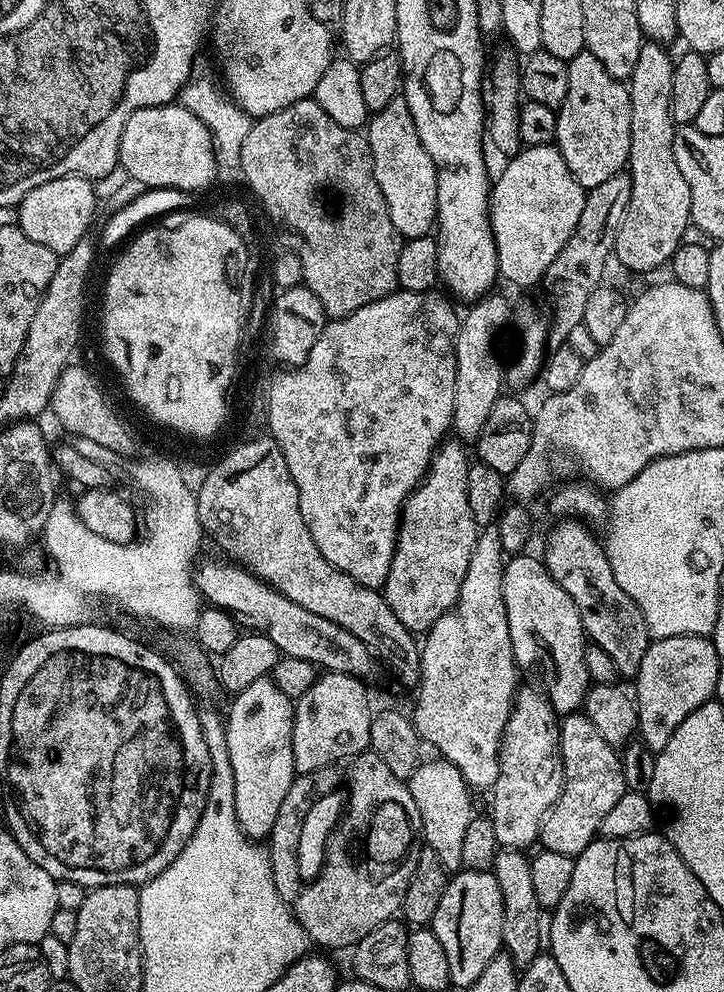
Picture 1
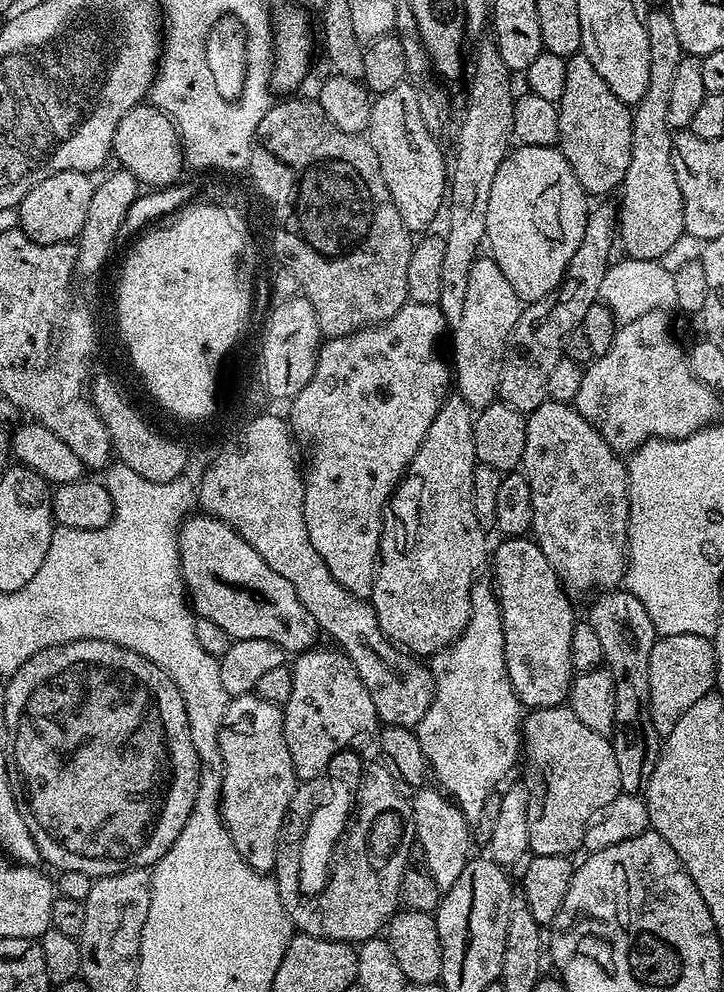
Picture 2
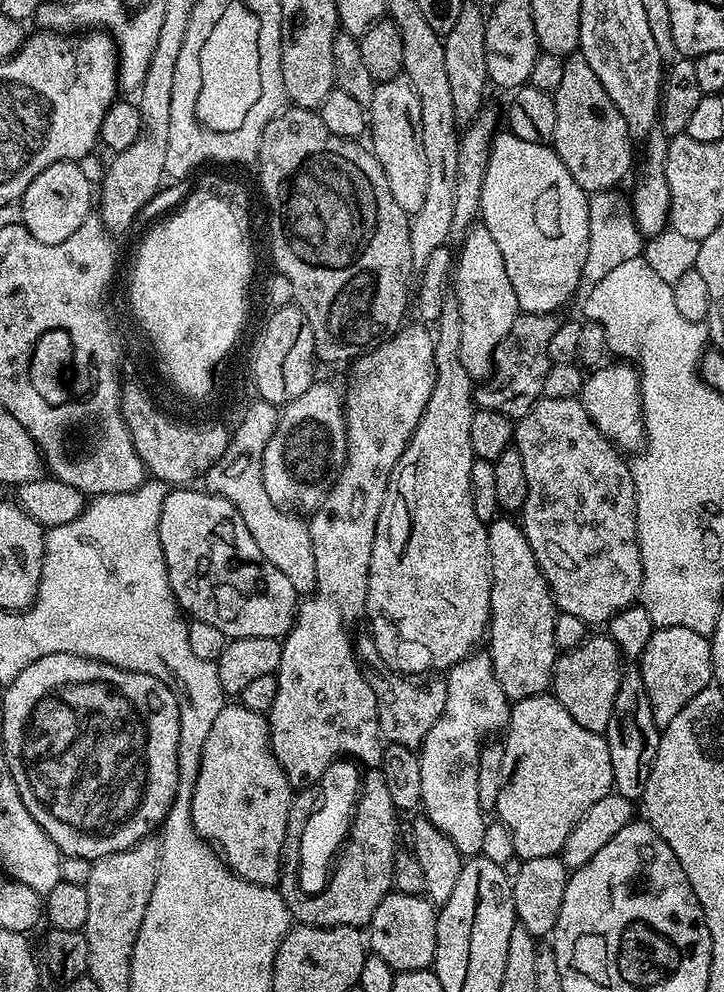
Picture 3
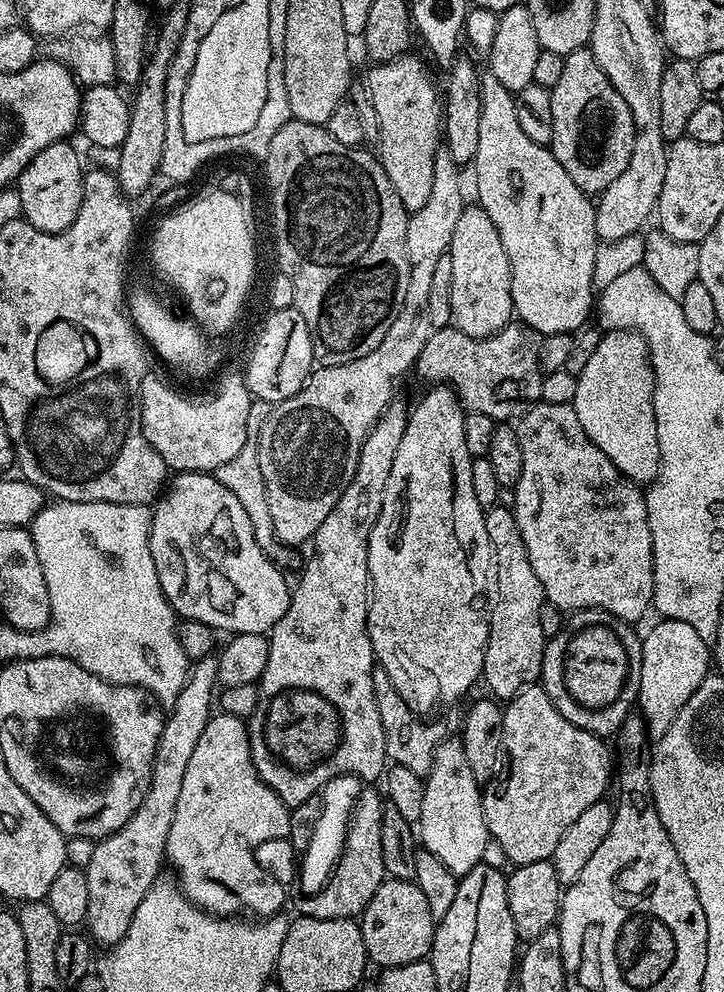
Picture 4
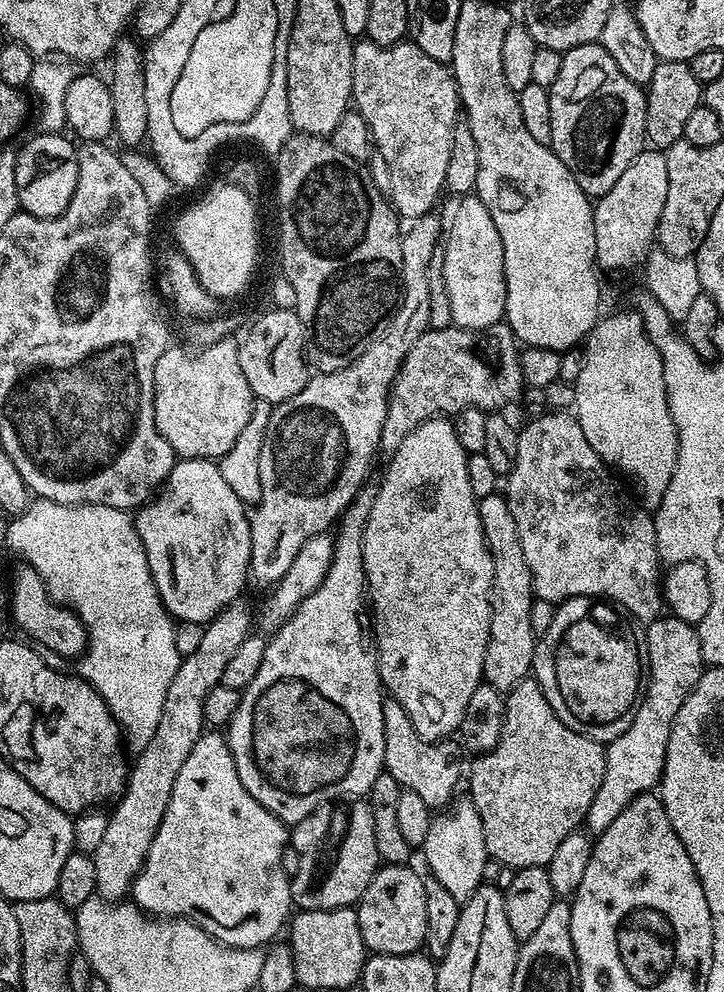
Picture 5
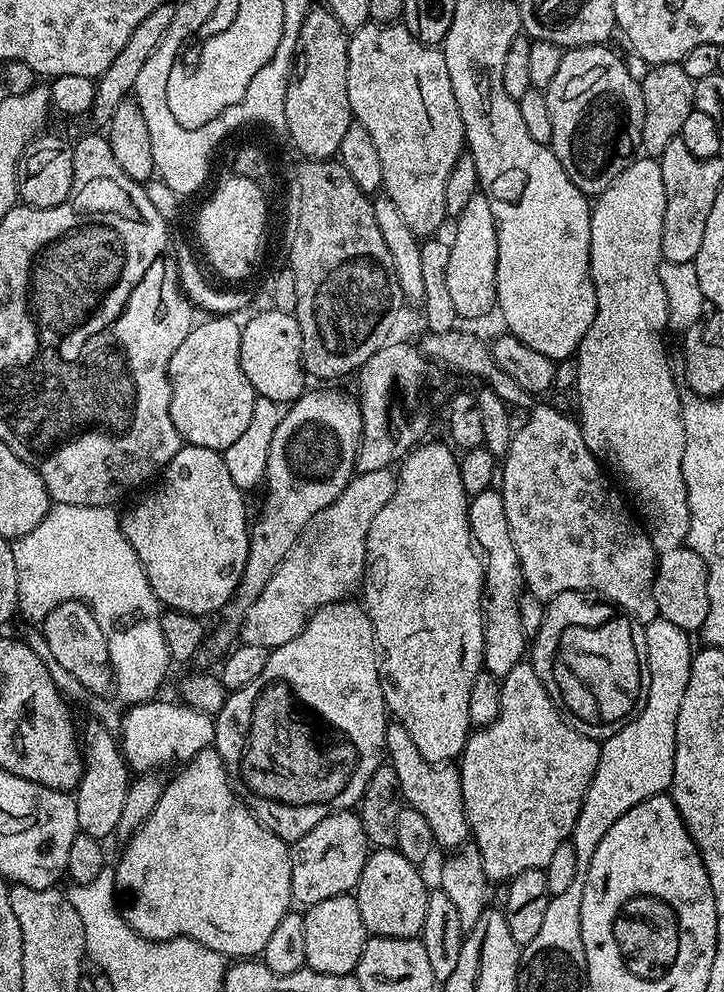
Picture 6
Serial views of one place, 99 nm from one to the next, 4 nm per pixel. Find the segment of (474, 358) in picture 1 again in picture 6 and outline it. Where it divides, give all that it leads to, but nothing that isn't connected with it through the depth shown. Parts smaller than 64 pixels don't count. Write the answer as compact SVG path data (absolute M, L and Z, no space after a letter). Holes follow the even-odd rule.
M482 194L470 198L466 210L455 217L456 233L450 236L450 263L446 266L446 287L461 321L476 320L497 307L498 234L490 202Z

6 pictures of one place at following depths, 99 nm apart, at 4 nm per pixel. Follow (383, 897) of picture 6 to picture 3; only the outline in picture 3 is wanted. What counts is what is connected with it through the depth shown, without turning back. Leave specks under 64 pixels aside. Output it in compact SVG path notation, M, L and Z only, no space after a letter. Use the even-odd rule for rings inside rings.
M389 892L366 925L366 944L393 972L431 969L436 962L436 918L438 912L423 895Z

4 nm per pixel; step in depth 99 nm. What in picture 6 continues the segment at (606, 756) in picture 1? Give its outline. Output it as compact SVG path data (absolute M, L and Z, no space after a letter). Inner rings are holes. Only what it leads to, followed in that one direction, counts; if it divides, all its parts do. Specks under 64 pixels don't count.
M522 662L500 680L502 706L498 718L486 728L473 731L458 757L462 802L466 806L468 830L482 858L489 881L507 882L522 870L547 869L554 850L571 837L578 810L590 790L594 770L598 770L601 741L578 734L556 709L542 678L531 663Z

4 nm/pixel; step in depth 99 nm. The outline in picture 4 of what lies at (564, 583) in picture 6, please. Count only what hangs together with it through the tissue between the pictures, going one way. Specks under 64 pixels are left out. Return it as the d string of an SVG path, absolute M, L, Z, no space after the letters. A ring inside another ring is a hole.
M537 402L519 417L515 429L522 446L522 478L514 489L514 511L530 566L542 582L545 601L568 614L582 608L600 608L619 620L642 619L653 607L654 554L641 485L626 479L590 442L571 404Z

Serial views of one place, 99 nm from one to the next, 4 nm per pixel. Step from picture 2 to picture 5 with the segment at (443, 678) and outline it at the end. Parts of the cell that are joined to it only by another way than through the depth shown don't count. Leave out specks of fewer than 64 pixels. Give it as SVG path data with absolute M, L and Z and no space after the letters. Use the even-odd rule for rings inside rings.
M456 798L447 805L446 810L433 815L426 842L422 845L424 860L428 863L431 879L442 882L455 900L469 900L474 890L485 883L484 871L490 859L484 841L482 818L470 798Z

